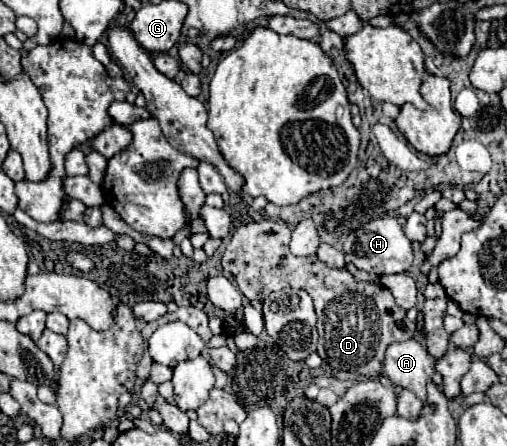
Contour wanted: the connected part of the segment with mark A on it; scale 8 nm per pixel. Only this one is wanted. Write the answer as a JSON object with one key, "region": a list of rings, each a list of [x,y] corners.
{"region":[[[415,338],[389,344],[383,360],[383,374],[397,386],[409,388],[421,400],[425,400],[427,380],[441,386],[441,376],[435,372],[435,362],[429,358],[425,346]]]}

